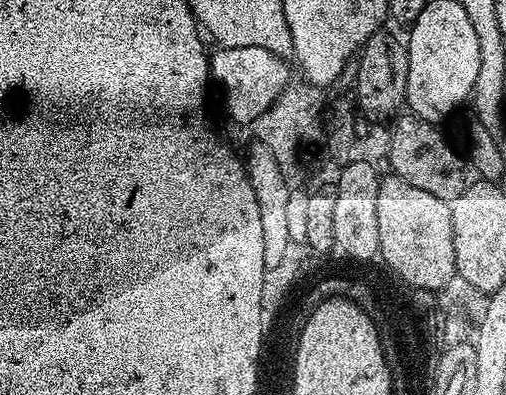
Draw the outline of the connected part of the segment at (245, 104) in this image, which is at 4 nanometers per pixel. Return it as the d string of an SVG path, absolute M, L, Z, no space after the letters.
M222 45L214 50L208 57L210 75L213 84L217 85L220 91L222 105L232 120L249 125L269 109L287 85L290 70L285 64L286 61L262 46Z

